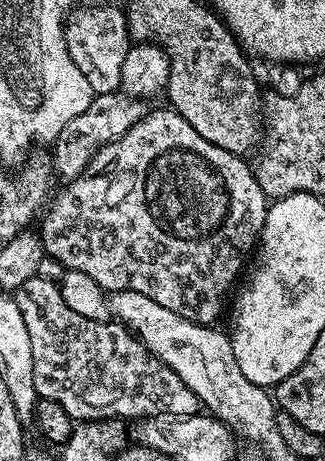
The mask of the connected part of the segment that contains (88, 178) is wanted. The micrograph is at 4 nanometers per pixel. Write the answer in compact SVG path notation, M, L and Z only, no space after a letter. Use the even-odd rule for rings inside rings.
M171 109L149 110L144 118L139 119L125 135L118 137L112 143L107 143L102 150L97 151L88 163L88 167L65 186L68 188L57 197L56 204L49 209L48 216L44 219L44 228L39 228L38 234L44 240L45 248L50 249L51 254L56 254L54 255L55 262L59 263L61 268L86 273L86 276L92 277L105 292L142 293L146 297L150 297L150 301L158 301L158 305L166 305L166 309L174 309L174 313L178 313L192 322L215 324L217 322L215 319L219 317L220 310L224 307L224 298L227 297L232 282L236 278L238 278L237 280L241 278L242 272L257 246L260 230L266 221L266 213L270 206L264 190L258 185L253 168L249 164L247 167L244 162L245 160L241 156L206 141L206 137L202 137L202 133L197 133L190 126L190 121L183 119L177 111ZM55 239L62 241L58 245L54 245Z

